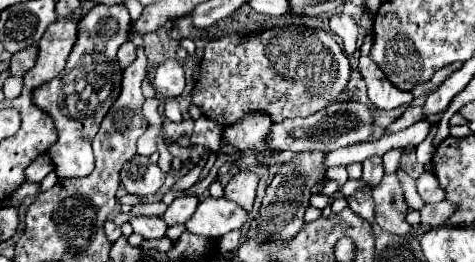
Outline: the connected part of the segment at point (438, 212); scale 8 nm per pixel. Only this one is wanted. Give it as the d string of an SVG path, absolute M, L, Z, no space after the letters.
M449 201L425 203L419 209L421 223L423 225L441 225L441 221L445 221L445 217L449 217L449 211L453 211L453 205L449 205Z

